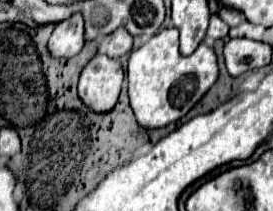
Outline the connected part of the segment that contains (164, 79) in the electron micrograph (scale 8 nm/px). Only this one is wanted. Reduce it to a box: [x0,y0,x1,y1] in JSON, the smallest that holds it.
[128,28,218,128]

